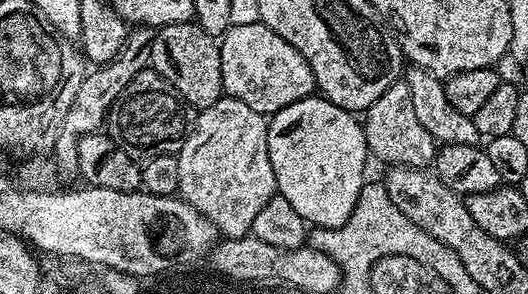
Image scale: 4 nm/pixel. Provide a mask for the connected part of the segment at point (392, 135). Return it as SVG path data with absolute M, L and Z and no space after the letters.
M404 81L392 84L364 113L366 128L366 149L380 162L390 167L416 167L426 169L433 164L436 154L436 141L424 125L420 125L412 106L412 97Z

